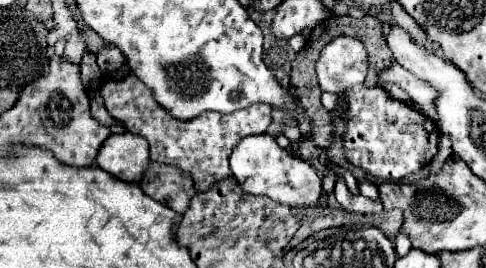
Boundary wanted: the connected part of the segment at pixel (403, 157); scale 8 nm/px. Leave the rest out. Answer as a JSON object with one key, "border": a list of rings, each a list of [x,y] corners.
{"border":[[[340,36],[332,40],[316,62],[322,92],[342,92],[348,98],[346,132],[342,136],[346,162],[364,170],[378,182],[400,182],[418,172],[438,154],[438,126],[404,102],[394,100],[382,88],[366,88],[366,50],[360,40]]]}

